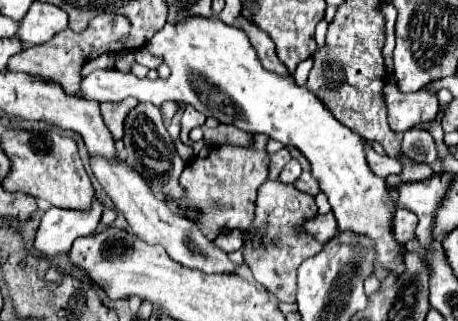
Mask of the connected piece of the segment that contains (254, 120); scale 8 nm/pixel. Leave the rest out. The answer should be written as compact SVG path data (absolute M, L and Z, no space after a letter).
M187 16L179 18L177 22L167 22L159 32L155 32L155 36L147 42L146 47L154 56L161 57L163 63L170 68L171 74L167 80L159 80L157 86L153 86L155 80L139 80L119 70L95 70L81 82L81 98L95 102L119 102L127 96L135 96L137 100L153 102L155 106L161 106L167 100L181 100L185 104L191 104L205 116L215 116L223 124L233 124L249 134L267 134L273 140L283 142L285 146L297 146L309 158L311 172L319 180L321 192L329 198L339 230L353 230L355 234L371 236L377 248L377 262L389 268L393 274L403 272L403 252L399 250L397 240L391 238L391 212L395 210L395 204L389 200L385 180L369 170L365 162L361 136L353 134L347 126L339 124L335 116L331 116L331 112L323 106L323 102L305 86L297 86L293 80L283 80L281 76L267 72L259 64L257 54L241 28L227 26L217 16Z

